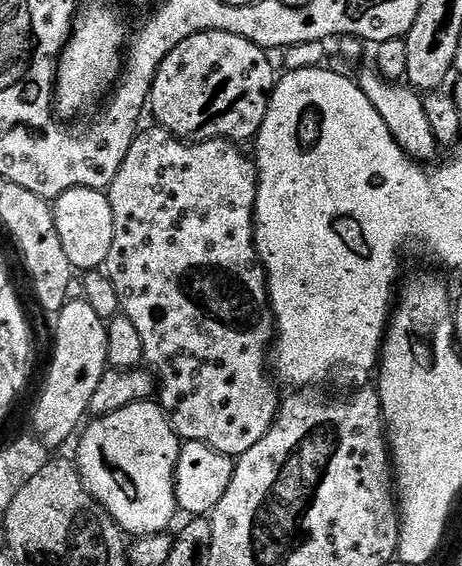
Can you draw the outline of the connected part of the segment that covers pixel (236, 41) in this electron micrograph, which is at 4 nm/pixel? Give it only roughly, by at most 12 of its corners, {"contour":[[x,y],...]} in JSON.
{"contour":[[215,31],[164,57],[149,114],[185,143],[253,140],[267,52]]}

